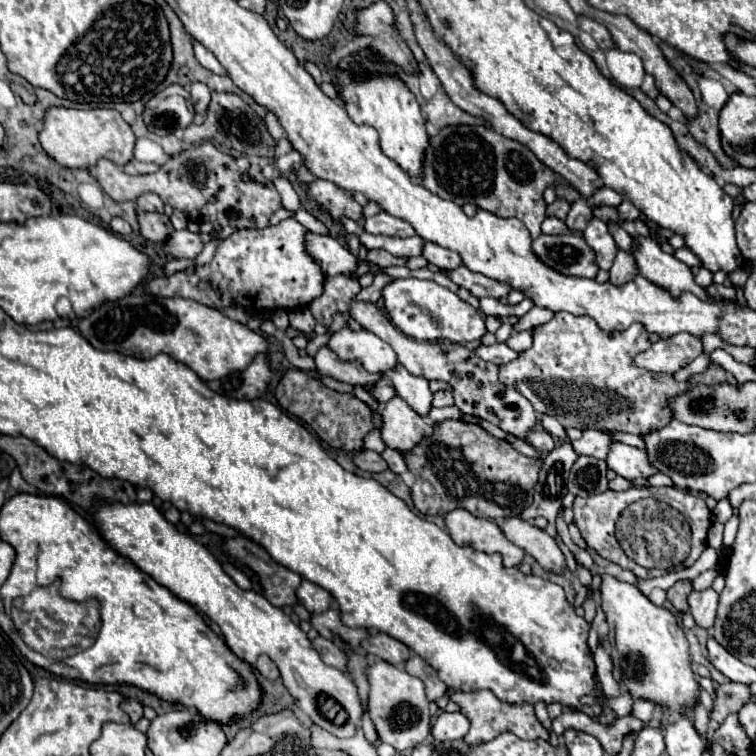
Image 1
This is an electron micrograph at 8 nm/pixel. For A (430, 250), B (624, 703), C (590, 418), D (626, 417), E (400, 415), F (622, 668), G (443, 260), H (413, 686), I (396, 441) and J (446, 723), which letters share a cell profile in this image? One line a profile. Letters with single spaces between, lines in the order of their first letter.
A G
B
C D
E I
F
H
J

